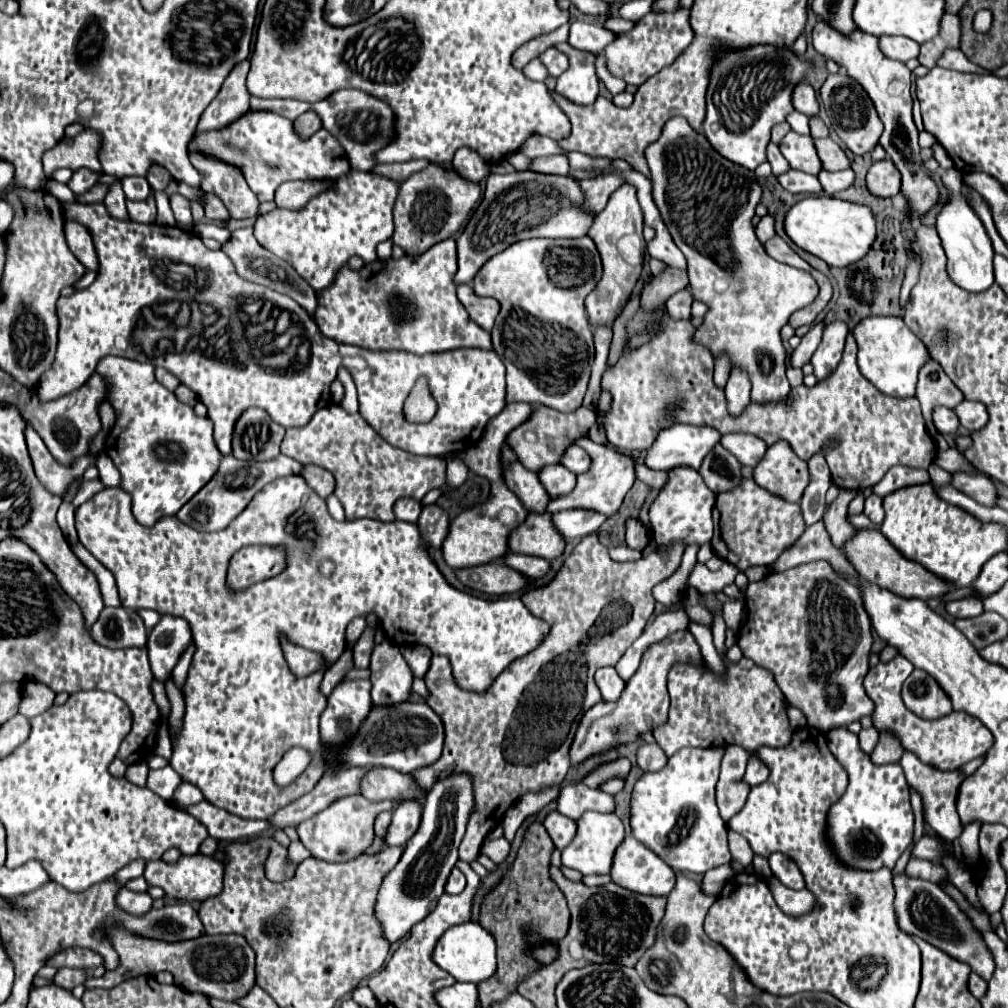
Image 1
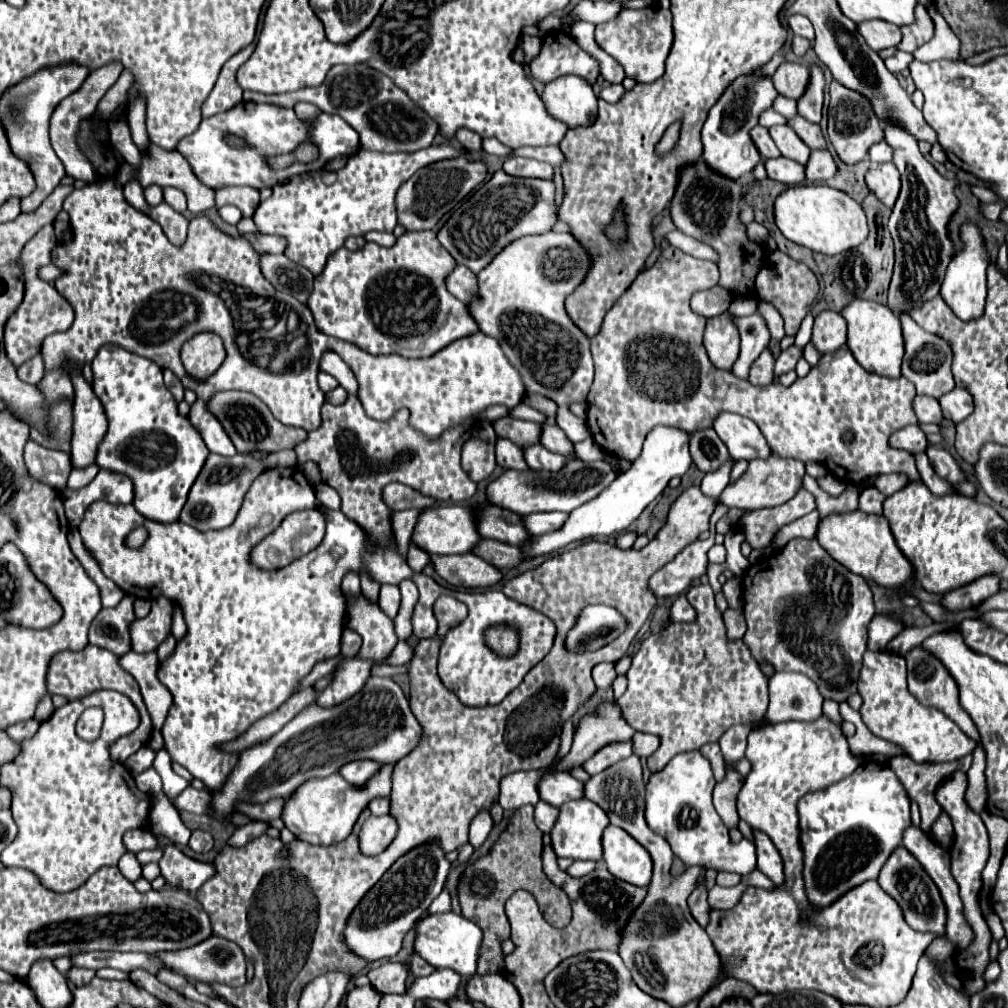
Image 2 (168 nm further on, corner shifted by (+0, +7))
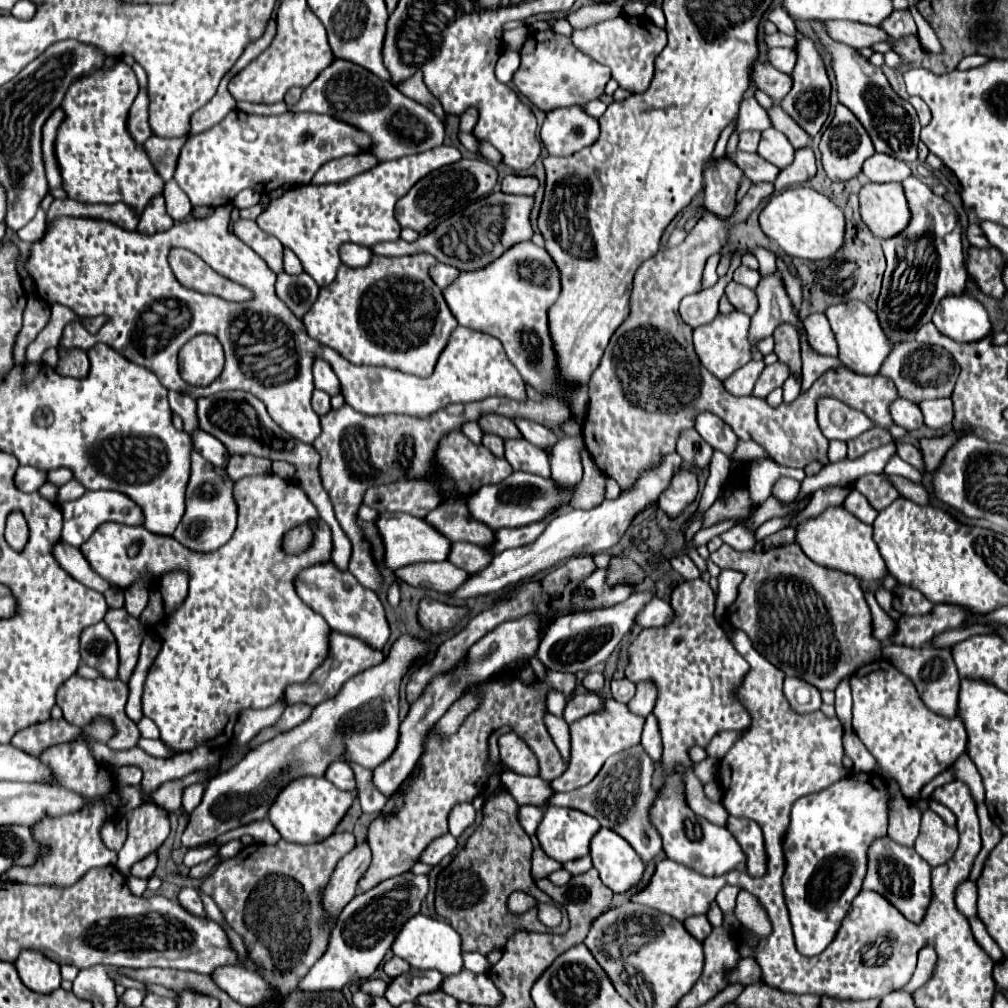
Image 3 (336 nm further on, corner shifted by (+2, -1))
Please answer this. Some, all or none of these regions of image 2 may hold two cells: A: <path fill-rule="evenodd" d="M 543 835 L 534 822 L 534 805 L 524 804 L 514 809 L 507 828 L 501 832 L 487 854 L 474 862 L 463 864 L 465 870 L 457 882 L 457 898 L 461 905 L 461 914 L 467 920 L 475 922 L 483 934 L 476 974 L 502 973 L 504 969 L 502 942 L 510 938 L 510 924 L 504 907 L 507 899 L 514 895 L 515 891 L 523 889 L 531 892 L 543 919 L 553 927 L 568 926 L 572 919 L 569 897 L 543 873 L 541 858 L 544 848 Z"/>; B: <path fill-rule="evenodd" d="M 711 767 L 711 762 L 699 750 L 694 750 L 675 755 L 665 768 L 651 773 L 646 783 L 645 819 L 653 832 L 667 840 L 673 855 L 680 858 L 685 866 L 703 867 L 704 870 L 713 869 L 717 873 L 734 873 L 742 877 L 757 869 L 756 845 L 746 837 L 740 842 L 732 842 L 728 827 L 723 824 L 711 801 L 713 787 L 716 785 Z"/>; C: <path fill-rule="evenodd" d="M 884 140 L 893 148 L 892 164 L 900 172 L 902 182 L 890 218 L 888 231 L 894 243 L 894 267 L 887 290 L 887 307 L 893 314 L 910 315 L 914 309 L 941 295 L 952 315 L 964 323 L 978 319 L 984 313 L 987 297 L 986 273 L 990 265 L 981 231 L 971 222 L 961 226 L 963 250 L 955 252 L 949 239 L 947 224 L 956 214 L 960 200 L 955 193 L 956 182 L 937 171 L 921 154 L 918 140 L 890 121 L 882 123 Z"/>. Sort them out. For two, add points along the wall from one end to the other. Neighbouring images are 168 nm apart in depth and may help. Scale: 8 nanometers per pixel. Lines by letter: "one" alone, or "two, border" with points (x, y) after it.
A: one
B: one
C: two, border (956, 253), (948, 263), (940, 283), (940, 294)

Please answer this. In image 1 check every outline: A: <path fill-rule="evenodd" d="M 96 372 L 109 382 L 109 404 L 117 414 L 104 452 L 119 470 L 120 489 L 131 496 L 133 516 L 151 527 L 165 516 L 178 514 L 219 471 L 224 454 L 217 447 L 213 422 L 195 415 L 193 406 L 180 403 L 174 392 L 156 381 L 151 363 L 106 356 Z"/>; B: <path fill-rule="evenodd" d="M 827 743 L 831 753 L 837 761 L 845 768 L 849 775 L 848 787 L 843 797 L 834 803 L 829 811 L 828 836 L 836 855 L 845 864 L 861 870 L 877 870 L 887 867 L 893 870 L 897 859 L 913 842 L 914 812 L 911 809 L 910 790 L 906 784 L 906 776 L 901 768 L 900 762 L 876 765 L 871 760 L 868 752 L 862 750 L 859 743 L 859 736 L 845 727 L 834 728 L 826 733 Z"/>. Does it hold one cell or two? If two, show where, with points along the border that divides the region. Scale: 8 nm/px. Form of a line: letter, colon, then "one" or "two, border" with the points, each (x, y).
A: one
B: one

